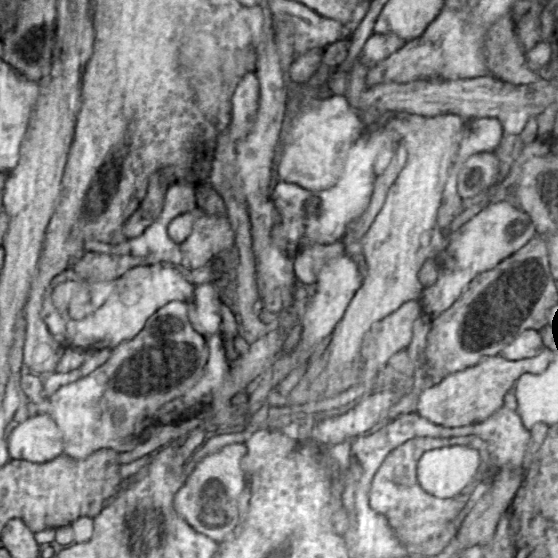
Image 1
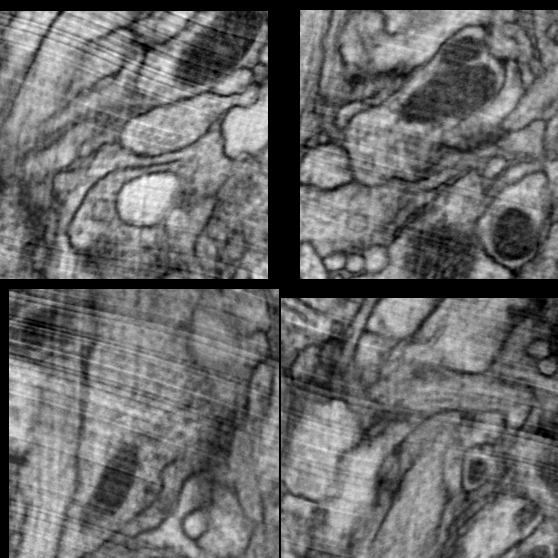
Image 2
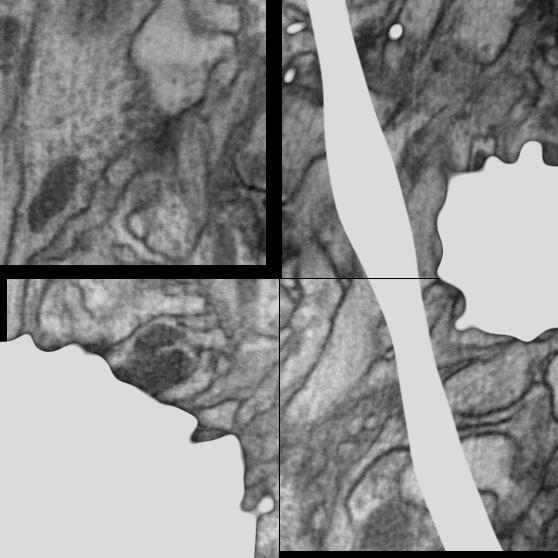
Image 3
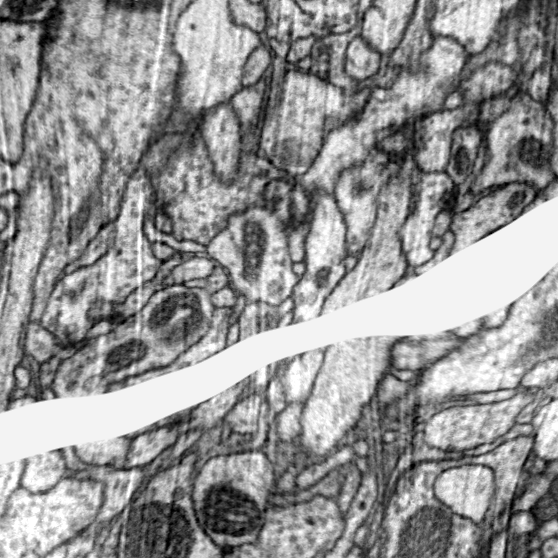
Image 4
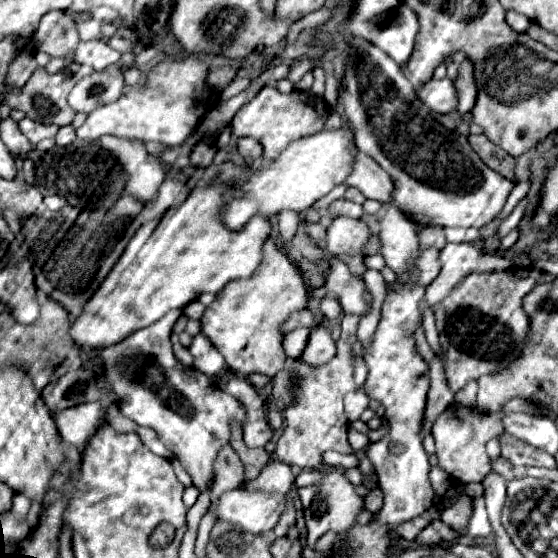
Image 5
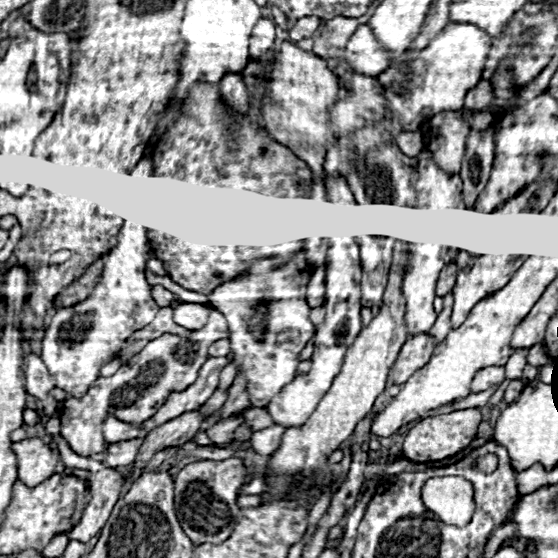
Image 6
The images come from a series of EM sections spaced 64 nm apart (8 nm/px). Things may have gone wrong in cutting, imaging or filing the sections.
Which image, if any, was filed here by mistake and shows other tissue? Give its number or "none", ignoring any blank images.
5

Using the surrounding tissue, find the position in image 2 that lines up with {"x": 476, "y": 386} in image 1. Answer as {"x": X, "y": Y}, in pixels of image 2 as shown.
{"x": 183, "y": 118}

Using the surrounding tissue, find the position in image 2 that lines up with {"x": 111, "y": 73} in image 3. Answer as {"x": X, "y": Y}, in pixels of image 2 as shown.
{"x": 172, "y": 366}

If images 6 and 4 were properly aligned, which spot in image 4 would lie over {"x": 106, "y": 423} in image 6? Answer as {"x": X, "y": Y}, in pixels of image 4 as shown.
{"x": 107, "y": 380}

